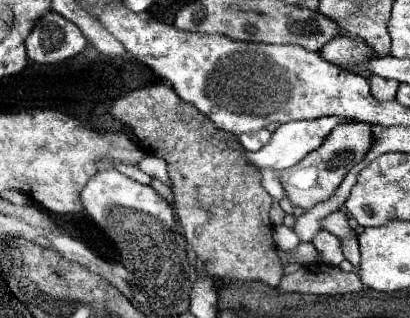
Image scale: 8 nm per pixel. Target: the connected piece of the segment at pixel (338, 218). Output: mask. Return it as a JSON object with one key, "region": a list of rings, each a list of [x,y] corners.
{"region":[[[338,210],[338,212],[332,212],[328,214],[324,220],[322,220],[322,228],[328,230],[330,234],[338,236],[338,238],[344,238],[350,234],[350,226],[348,226],[348,216]]]}

